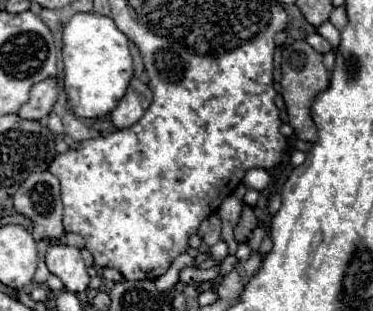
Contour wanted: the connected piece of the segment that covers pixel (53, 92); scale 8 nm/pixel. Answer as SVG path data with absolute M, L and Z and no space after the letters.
M45 79L45 81L33 85L31 97L19 109L19 115L25 117L25 119L31 119L31 121L45 119L51 113L53 105L55 105L55 101L59 97L59 93L61 93L61 89L57 85L57 79Z

